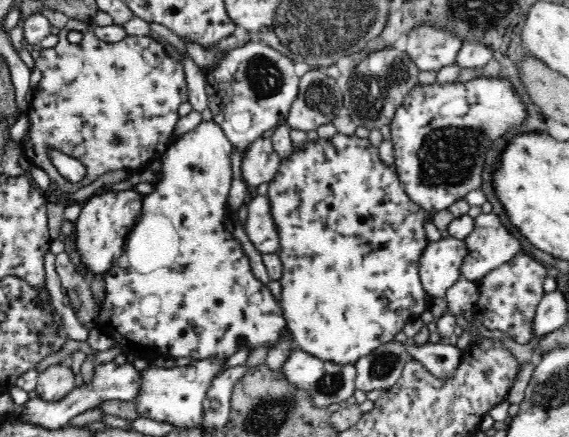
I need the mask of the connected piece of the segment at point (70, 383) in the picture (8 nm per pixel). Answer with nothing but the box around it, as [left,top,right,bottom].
[36,360,75,401]

